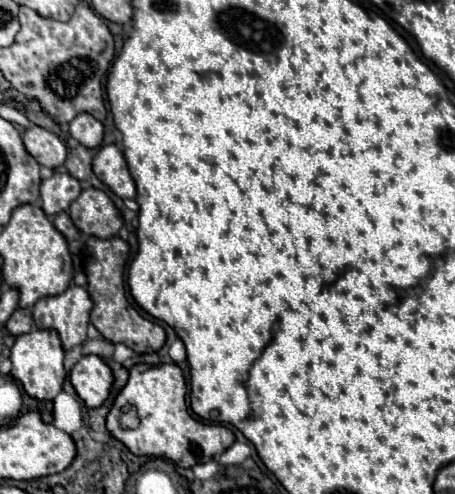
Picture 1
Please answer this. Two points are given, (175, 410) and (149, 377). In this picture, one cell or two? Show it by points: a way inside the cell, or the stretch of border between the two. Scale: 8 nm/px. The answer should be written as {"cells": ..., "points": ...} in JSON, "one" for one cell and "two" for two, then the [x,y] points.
{"cells":"one","points":[[152,390]]}

